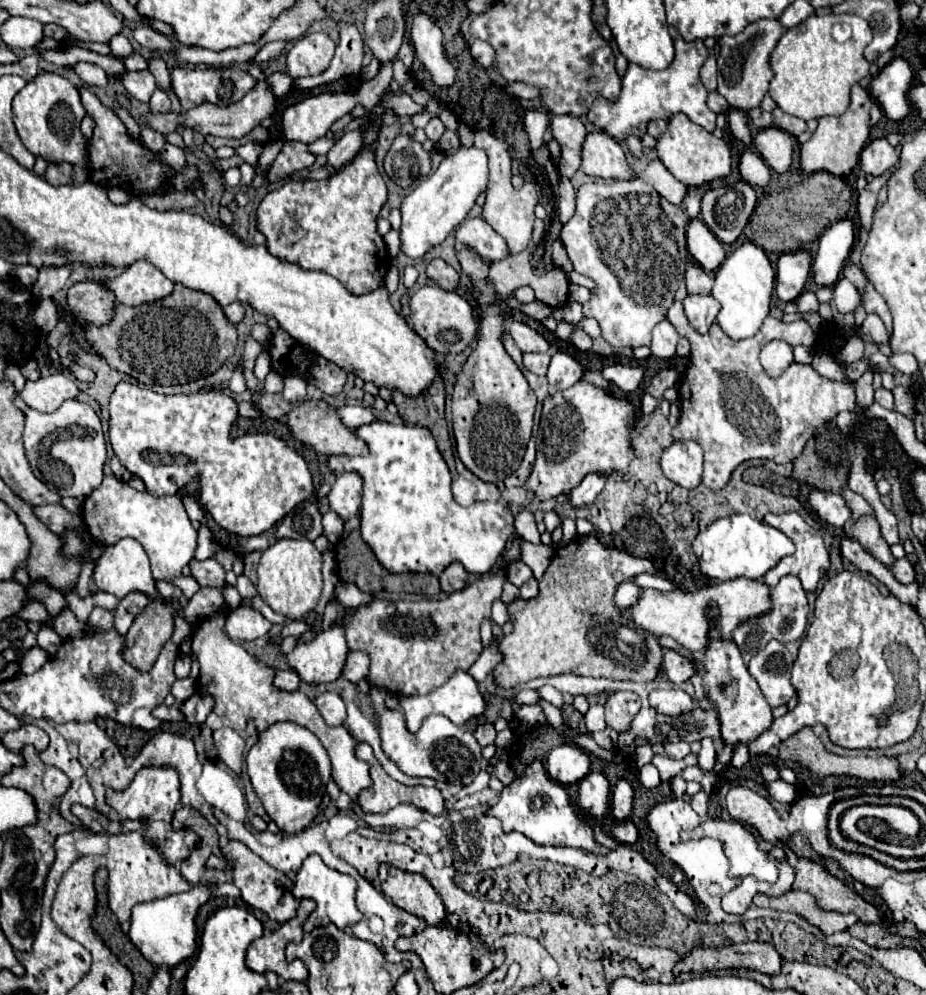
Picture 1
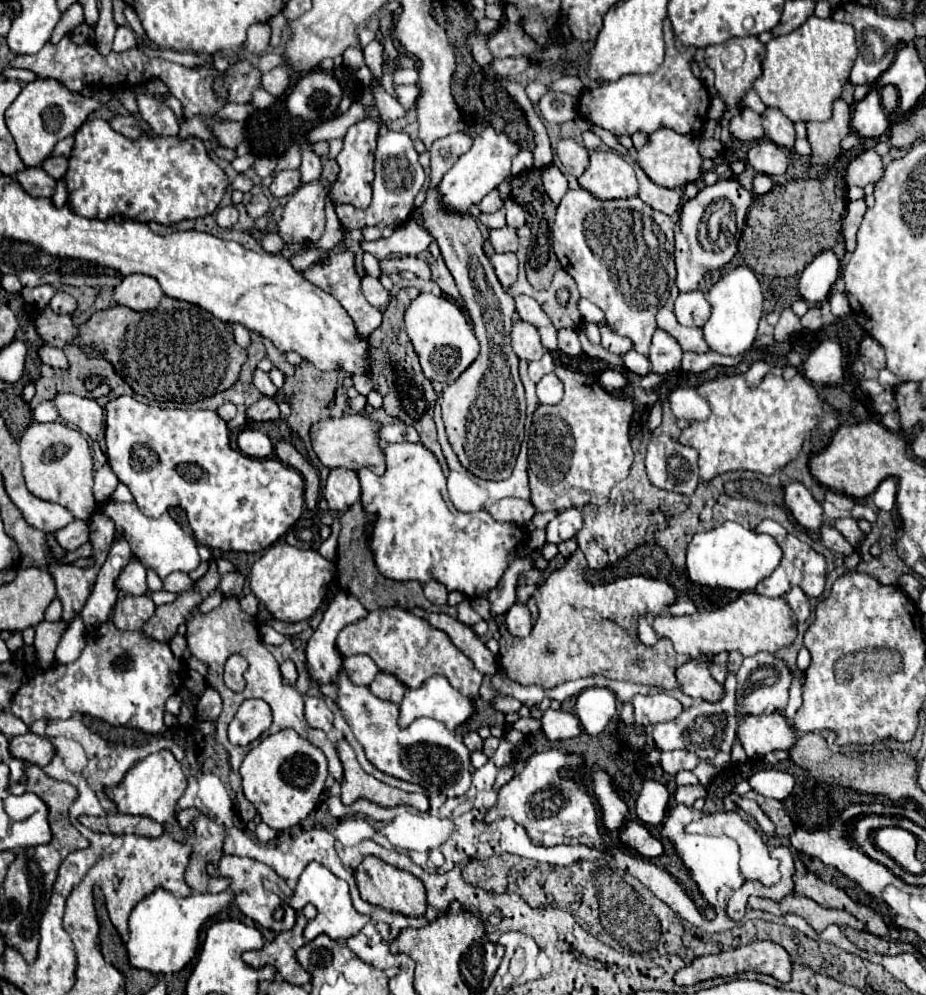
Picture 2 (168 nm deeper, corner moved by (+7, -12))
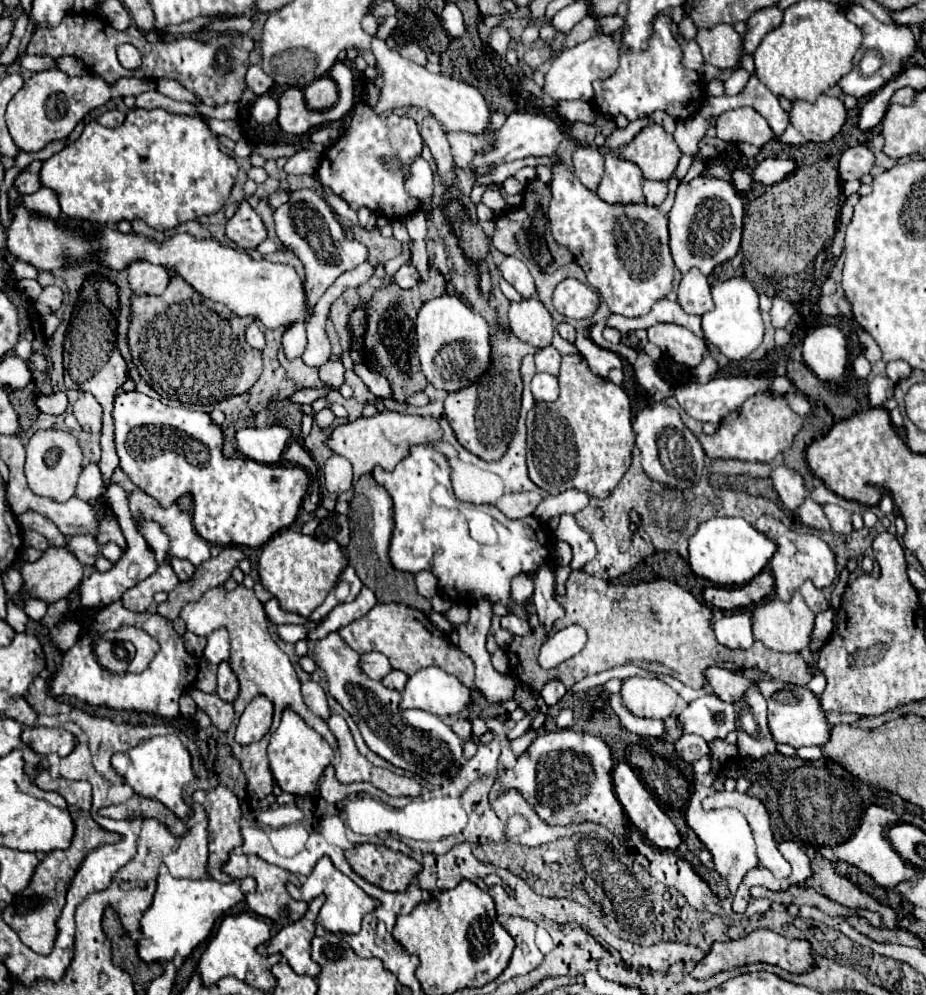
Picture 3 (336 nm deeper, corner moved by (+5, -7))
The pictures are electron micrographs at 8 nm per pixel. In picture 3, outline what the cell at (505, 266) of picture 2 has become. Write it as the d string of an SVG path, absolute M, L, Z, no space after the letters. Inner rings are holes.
M506 257L502 261L502 265L498 267L502 277L522 295L522 297L532 297L536 293L536 285L534 285L534 277L530 275L528 267L516 259L516 257Z

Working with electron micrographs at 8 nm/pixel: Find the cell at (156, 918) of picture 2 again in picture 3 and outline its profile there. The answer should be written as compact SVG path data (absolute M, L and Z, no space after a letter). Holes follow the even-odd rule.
M160 865L158 889L150 909L142 917L144 939L138 943L138 953L146 963L172 961L176 955L188 957L192 949L202 943L220 915L244 899L242 881L230 881L226 885L216 883L212 877L204 879L176 879L170 871Z

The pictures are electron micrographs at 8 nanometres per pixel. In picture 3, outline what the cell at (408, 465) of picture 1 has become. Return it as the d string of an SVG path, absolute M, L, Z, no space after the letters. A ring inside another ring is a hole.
M414 445L410 455L406 459L402 459L396 469L392 473L384 471L382 467L376 467L372 471L374 479L390 493L390 497L394 497L394 519L396 519L396 527L392 533L392 541L390 541L390 561L396 569L400 571L408 571L408 573L418 573L422 569L428 569L430 563L430 571L438 577L438 587L440 591L444 591L442 595L448 597L452 603L460 603L466 607L472 607L474 603L478 603L480 599L488 599L492 603L500 603L506 609L510 609L516 615L524 615L526 619L530 619L526 605L530 603L530 599L524 605L518 605L512 597L510 597L510 583L516 575L526 573L526 575L536 575L536 571L540 569L542 563L550 563L552 561L552 547L554 547L554 535L550 537L550 531L546 525L542 525L536 517L526 517L526 519L518 519L512 521L508 517L504 517L496 507L488 505L490 515L494 517L494 531L496 531L496 543L494 545L486 545L480 543L476 539L472 539L470 529L468 529L468 521L466 517L456 511L450 509L448 515L452 515L452 519L446 519L446 509L438 507L430 493L438 483L450 485L450 465L448 459L432 449L432 447L424 447L424 445Z

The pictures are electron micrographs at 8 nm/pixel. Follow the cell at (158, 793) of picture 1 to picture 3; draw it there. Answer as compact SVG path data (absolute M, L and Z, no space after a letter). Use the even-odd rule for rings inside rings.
M176 735L150 737L150 739L142 741L140 745L132 747L132 749L128 749L124 753L116 753L112 757L112 767L142 797L162 801L180 819L186 819L190 815L190 807L182 799L182 789L184 789L186 783L190 783L194 779L194 773L192 773L192 765L190 765L190 753Z

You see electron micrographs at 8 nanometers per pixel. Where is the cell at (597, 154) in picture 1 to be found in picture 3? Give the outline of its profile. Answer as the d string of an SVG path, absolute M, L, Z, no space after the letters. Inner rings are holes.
M606 153L606 171L598 187L598 197L612 205L646 203L642 193L644 175L636 163L616 157L616 153Z

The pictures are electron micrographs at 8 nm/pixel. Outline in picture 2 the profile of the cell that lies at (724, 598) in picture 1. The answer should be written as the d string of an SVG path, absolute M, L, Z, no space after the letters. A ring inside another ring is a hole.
M742 592L722 606L710 610L700 608L690 616L672 616L668 612L662 612L654 616L652 628L658 638L668 638L678 654L696 660L710 660L720 652L732 650L742 652L742 656L776 652L788 646L796 636L796 622L784 598L768 598L756 592Z

